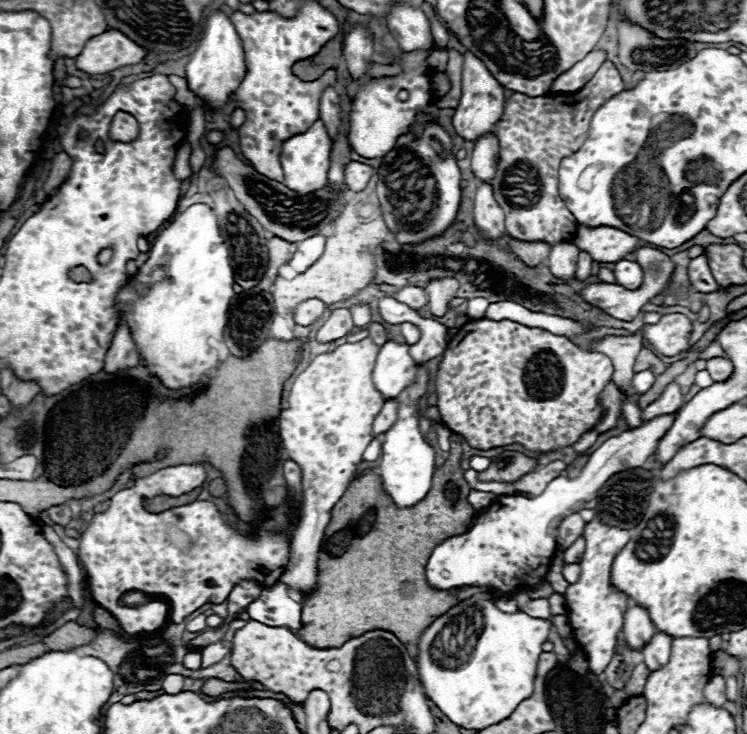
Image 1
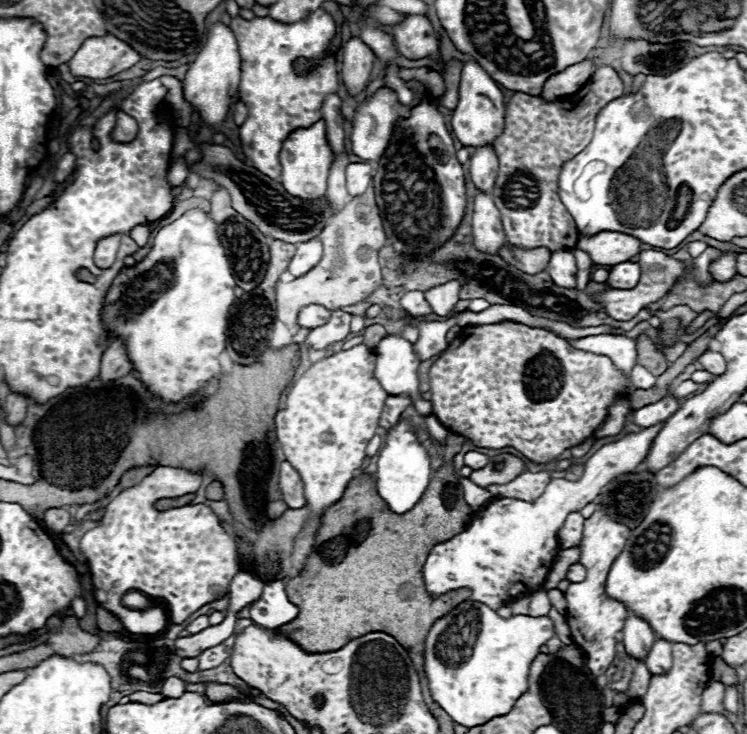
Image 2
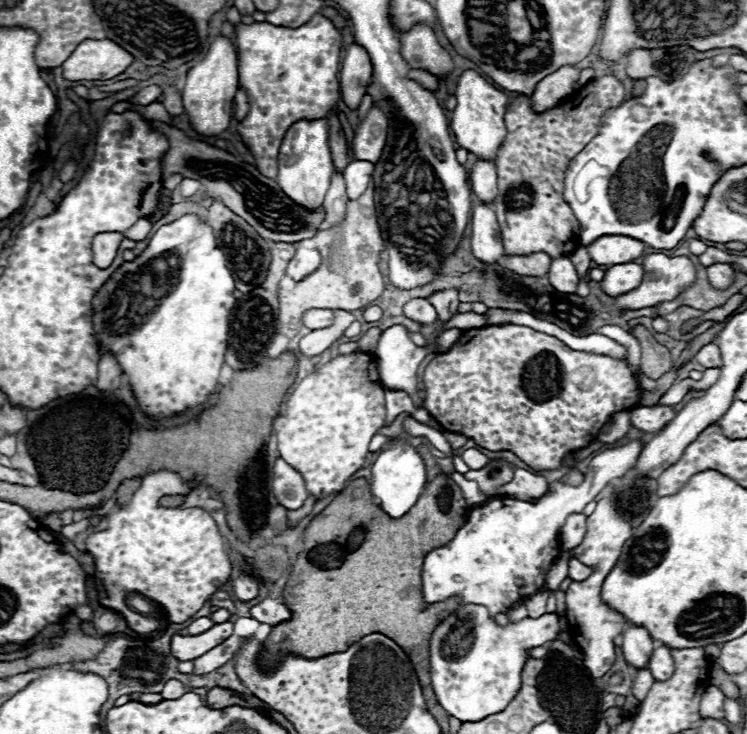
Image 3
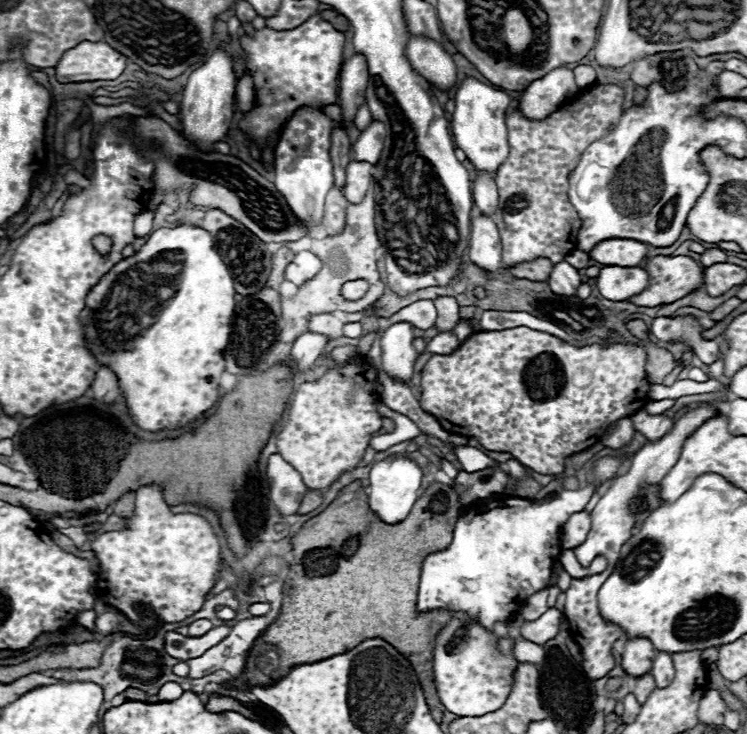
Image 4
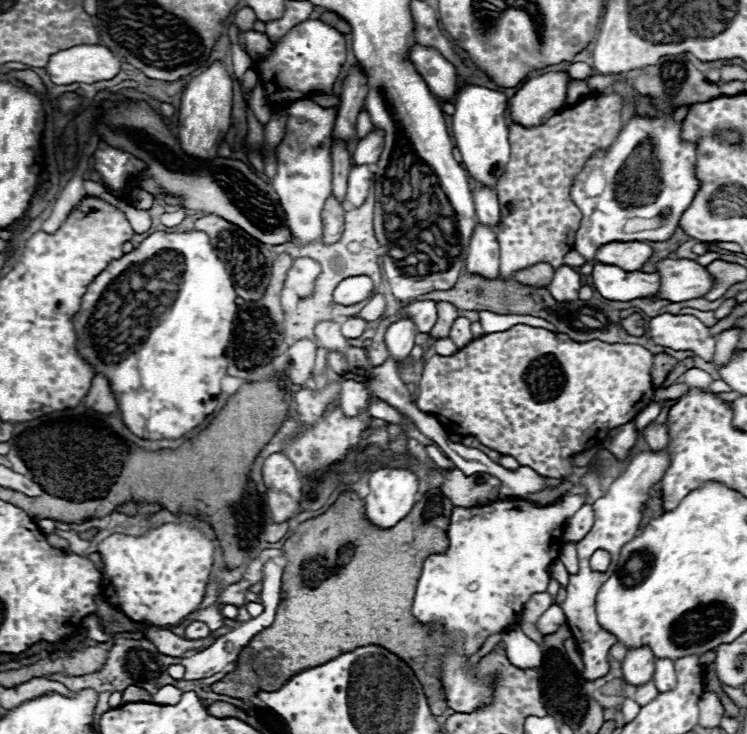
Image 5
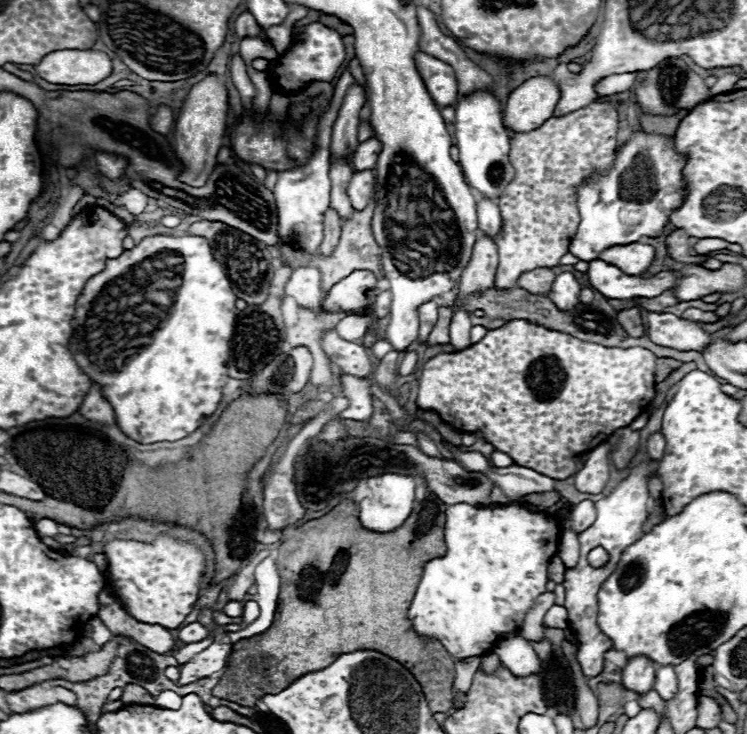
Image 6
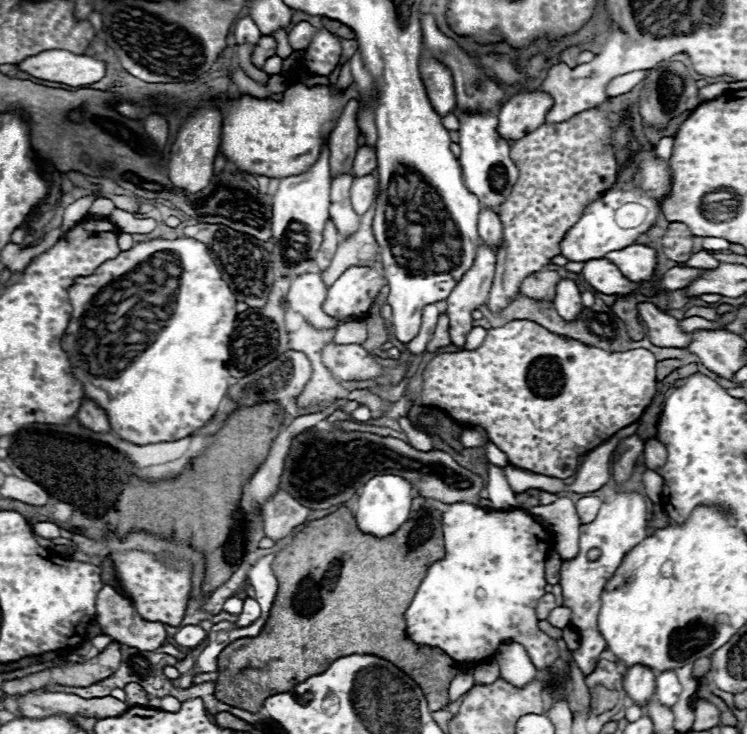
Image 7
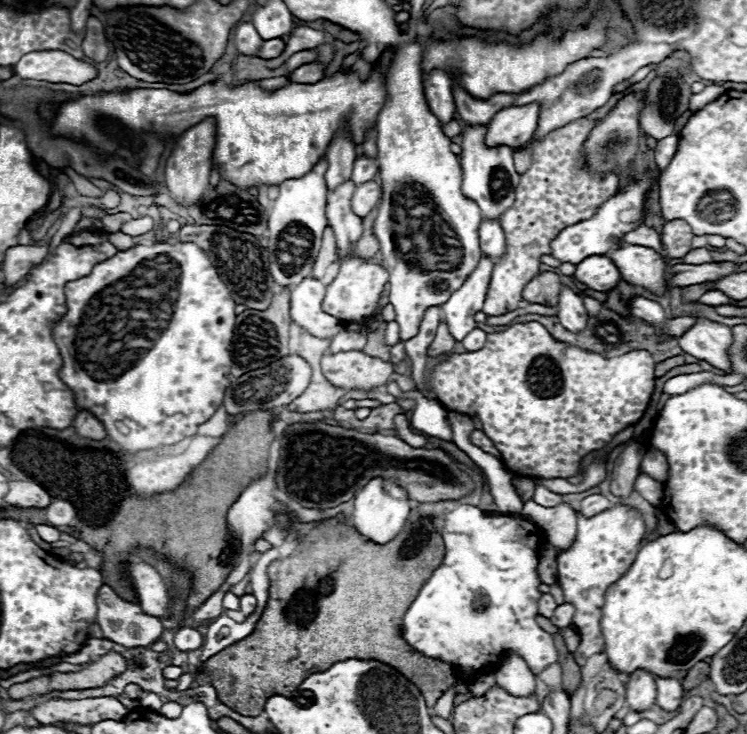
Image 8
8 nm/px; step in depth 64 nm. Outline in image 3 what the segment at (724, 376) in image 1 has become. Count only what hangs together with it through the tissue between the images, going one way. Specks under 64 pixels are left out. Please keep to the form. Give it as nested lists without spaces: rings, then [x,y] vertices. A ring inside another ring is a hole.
[[[708,344],[704,346],[698,354],[696,360],[704,366],[704,368],[720,368],[722,366],[722,356],[720,356],[720,348],[716,344]]]

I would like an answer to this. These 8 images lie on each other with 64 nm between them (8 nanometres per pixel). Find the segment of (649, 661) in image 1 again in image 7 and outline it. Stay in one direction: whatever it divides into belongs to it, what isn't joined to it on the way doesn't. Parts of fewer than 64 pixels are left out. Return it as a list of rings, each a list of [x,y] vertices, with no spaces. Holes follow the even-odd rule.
[[[674,670],[656,672],[656,698],[664,706],[674,706],[674,702],[678,702],[680,692],[682,692],[682,686],[680,686]]]

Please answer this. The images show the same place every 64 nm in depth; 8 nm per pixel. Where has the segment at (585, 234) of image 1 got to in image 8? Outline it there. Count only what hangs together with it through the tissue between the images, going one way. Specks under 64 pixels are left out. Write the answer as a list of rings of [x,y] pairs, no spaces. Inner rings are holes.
[[[628,244],[624,248],[610,250],[606,256],[618,266],[618,270],[622,270],[622,278],[628,284],[648,288],[656,294],[670,288],[670,266],[656,250]]]

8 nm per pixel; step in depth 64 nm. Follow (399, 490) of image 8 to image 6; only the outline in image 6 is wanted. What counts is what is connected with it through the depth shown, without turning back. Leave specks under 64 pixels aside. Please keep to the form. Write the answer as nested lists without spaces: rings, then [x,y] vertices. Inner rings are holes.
[[[404,474],[368,478],[372,494],[360,502],[360,522],[374,532],[396,530],[412,512],[416,482]]]

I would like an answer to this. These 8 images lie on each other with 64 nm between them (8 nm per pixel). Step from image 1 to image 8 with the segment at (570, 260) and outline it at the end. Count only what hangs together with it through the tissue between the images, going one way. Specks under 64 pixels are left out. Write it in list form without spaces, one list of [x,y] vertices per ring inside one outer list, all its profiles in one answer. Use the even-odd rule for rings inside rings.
[[[562,286],[558,296],[558,320],[566,330],[582,330],[586,326],[586,308],[582,304],[582,296],[578,296],[572,288]]]

